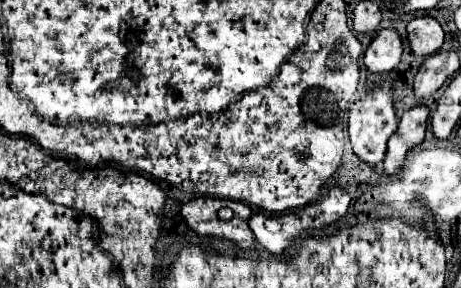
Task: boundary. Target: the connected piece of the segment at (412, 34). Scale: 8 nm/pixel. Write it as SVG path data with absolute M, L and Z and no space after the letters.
M415 17L407 25L407 45L413 57L437 53L443 45L443 29L433 17Z

